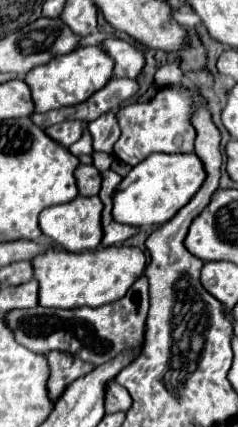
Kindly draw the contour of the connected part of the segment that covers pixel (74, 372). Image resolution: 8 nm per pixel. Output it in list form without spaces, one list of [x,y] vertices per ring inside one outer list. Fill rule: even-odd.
[[[51,351],[47,359],[51,367],[51,379],[47,385],[51,399],[57,399],[69,383],[73,383],[75,379],[95,369],[93,363],[83,363],[81,359],[75,359],[71,353],[65,353],[65,351]]]

